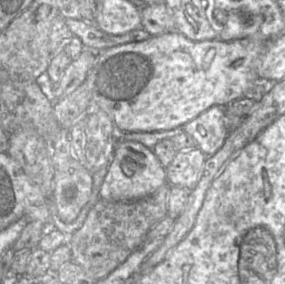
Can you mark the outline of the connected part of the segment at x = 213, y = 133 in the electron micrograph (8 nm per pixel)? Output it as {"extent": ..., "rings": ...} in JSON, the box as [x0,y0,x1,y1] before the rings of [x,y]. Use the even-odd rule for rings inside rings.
{"extent":[183,106,228,158],"rings":[[[213,106],[183,126],[206,158],[216,154],[224,145],[228,130],[224,124],[224,108]]]}

